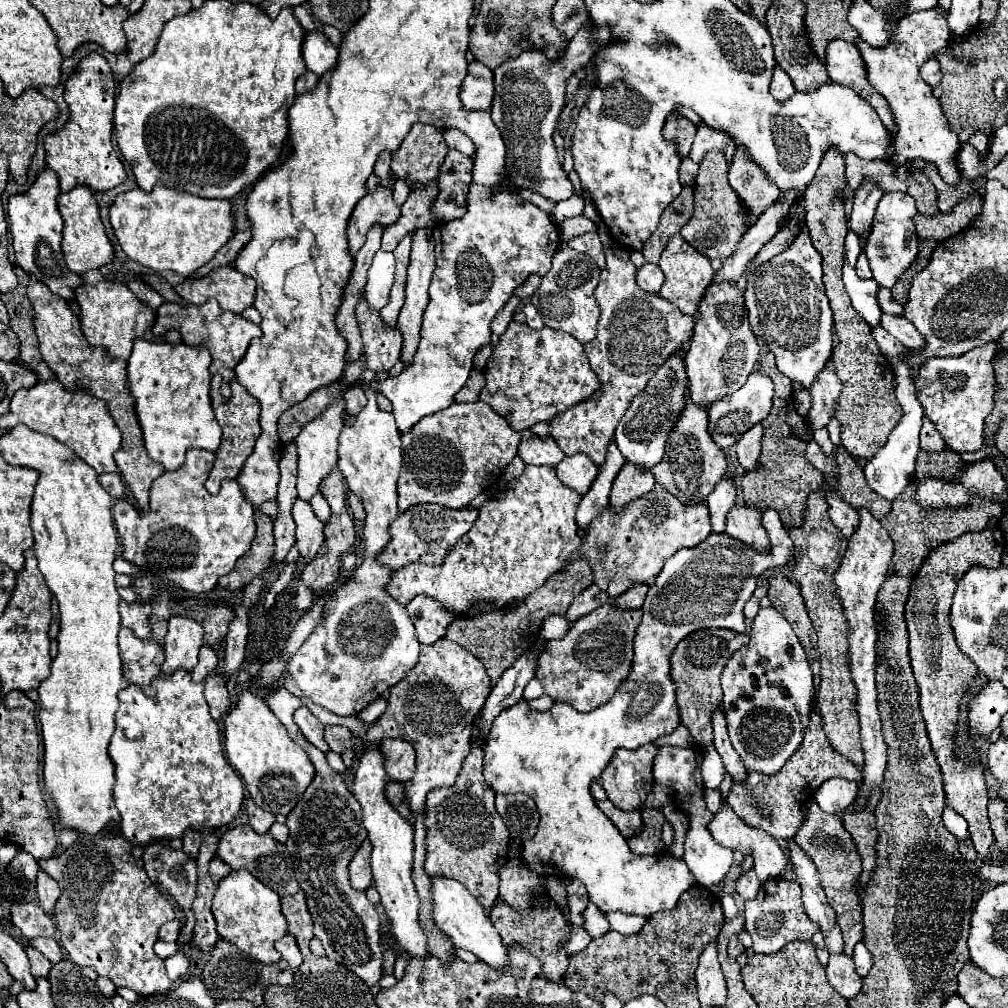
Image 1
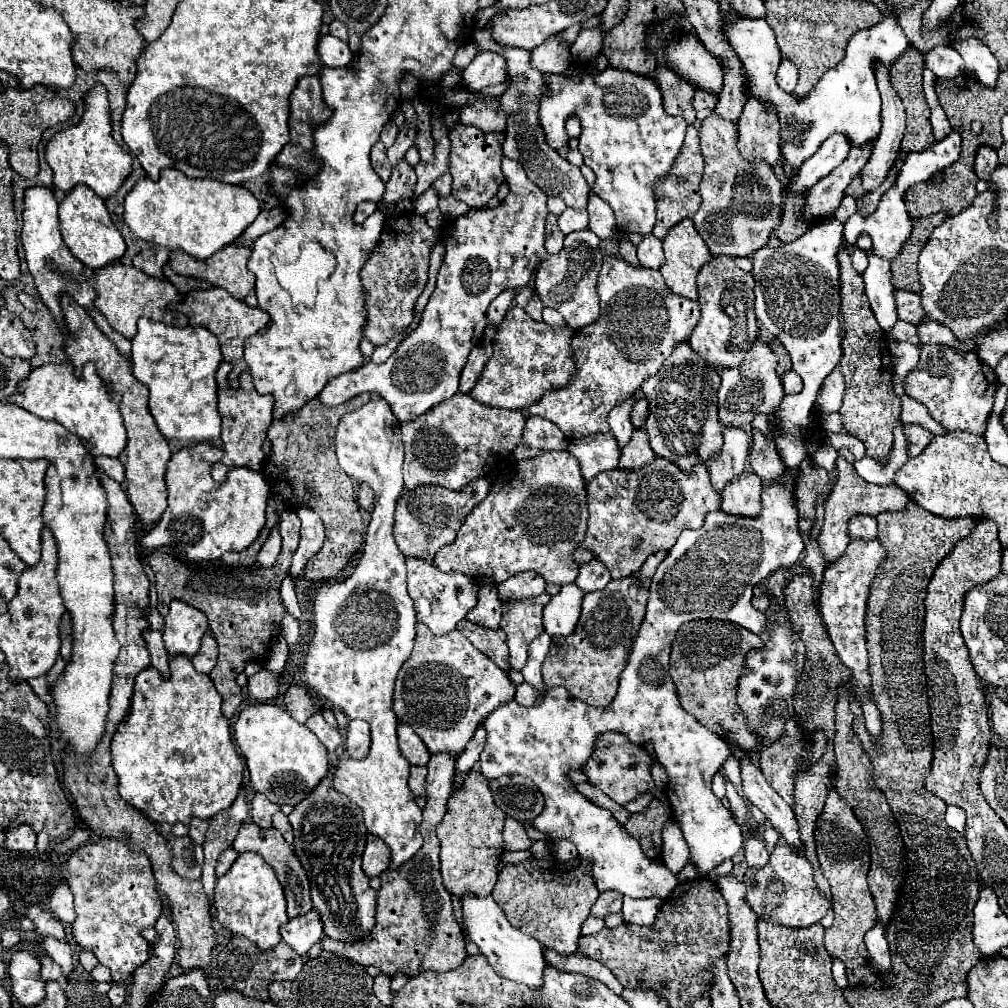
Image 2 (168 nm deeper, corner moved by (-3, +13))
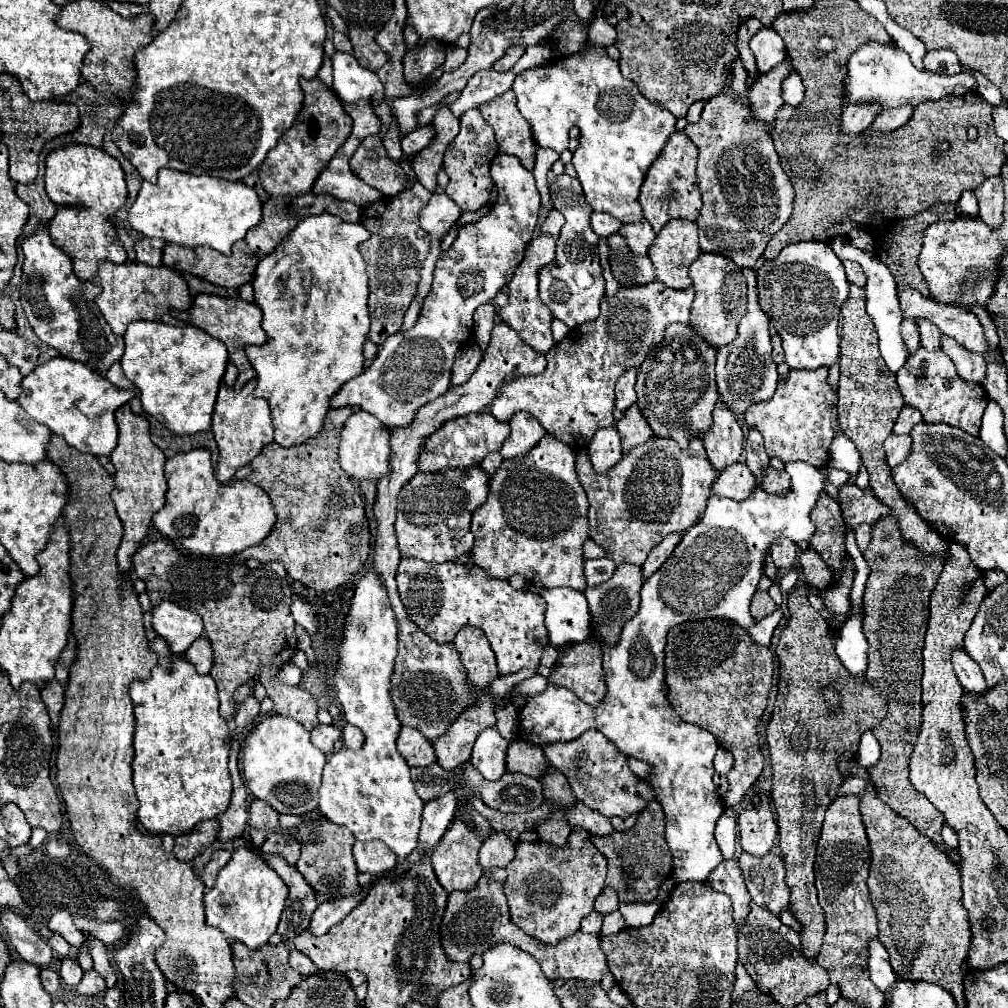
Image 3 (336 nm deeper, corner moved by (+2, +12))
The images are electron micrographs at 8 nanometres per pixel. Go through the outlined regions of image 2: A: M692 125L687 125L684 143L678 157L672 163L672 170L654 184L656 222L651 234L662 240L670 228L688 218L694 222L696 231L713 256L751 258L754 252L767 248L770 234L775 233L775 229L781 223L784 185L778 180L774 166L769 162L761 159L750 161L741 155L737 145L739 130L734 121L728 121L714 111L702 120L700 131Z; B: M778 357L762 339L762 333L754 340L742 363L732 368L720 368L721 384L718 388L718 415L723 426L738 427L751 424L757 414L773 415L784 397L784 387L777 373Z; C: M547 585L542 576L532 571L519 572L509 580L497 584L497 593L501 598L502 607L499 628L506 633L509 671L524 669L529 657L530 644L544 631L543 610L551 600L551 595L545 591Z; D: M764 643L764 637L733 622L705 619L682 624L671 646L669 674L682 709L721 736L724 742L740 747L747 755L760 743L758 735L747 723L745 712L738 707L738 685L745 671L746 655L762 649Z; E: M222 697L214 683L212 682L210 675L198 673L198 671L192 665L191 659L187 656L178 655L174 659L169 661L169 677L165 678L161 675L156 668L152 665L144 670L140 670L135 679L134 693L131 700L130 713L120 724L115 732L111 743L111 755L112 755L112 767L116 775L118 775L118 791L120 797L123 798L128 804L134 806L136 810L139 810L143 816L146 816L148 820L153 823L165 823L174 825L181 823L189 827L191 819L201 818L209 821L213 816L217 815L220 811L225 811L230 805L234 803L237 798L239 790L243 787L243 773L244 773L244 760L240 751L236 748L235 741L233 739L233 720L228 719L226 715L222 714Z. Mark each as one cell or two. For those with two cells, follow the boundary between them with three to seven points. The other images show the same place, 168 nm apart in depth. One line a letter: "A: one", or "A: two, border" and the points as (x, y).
A: two, border (699, 131), (698, 140), (704, 167), (698, 184), (700, 202), (692, 218)
B: one
C: two, border (545, 592), (533, 597), (507, 597), (501, 599)
D: one
E: one

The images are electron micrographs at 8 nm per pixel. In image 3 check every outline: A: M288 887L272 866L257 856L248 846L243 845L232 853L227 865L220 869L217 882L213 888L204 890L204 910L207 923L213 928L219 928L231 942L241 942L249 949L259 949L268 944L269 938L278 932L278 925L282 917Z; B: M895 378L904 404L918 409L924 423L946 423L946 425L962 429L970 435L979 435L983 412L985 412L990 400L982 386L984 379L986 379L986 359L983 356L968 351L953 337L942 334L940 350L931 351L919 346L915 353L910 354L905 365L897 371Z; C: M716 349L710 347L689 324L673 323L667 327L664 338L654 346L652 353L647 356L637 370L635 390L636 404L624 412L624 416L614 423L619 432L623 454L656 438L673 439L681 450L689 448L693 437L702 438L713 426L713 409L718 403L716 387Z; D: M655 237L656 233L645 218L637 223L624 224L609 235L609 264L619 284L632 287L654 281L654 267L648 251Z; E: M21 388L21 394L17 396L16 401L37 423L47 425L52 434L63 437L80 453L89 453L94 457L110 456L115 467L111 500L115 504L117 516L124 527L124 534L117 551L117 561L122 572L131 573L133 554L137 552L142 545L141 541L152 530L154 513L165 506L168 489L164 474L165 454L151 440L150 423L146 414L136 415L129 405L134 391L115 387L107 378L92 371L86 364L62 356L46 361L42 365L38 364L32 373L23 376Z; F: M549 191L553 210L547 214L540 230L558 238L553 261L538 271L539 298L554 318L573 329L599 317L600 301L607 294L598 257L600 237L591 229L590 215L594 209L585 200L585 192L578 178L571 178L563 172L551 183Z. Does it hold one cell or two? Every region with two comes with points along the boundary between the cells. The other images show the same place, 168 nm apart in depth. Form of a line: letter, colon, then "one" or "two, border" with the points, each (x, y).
A: one
B: two, border (939, 350), (950, 359), (956, 372), (964, 380), (981, 384)
C: two, border (636, 403), (646, 420), (653, 436)
D: two, border (616, 231), (624, 238), (626, 245), (633, 252), (647, 256)
E: two, border (128, 402), (125, 402), (114, 413), (117, 426), (117, 442), (110, 456)
F: two, border (553, 208), (556, 208), (565, 220), (559, 229), (558, 235)

